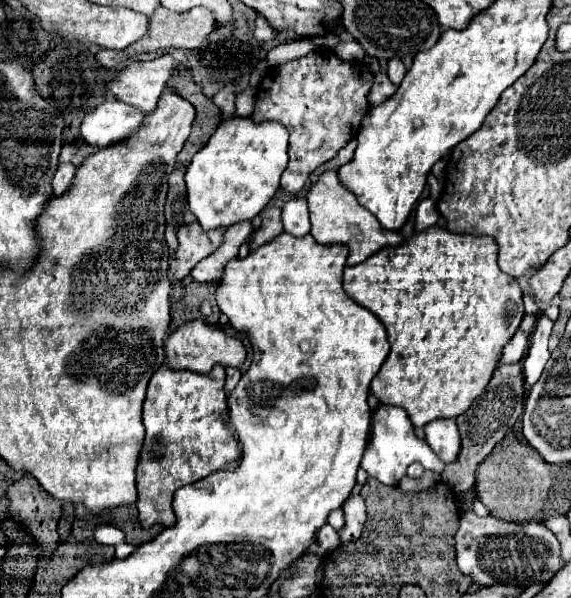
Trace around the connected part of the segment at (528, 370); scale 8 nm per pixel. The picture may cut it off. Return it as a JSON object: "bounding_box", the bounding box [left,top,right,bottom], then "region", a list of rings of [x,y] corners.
{"bounding_box":[523,315,553,385],"region":[[[539,315],[527,353],[525,353],[525,359],[523,359],[523,375],[529,385],[533,385],[541,377],[543,367],[549,361],[547,339],[551,335],[551,327],[553,327],[553,321],[549,321],[545,315]]]}

